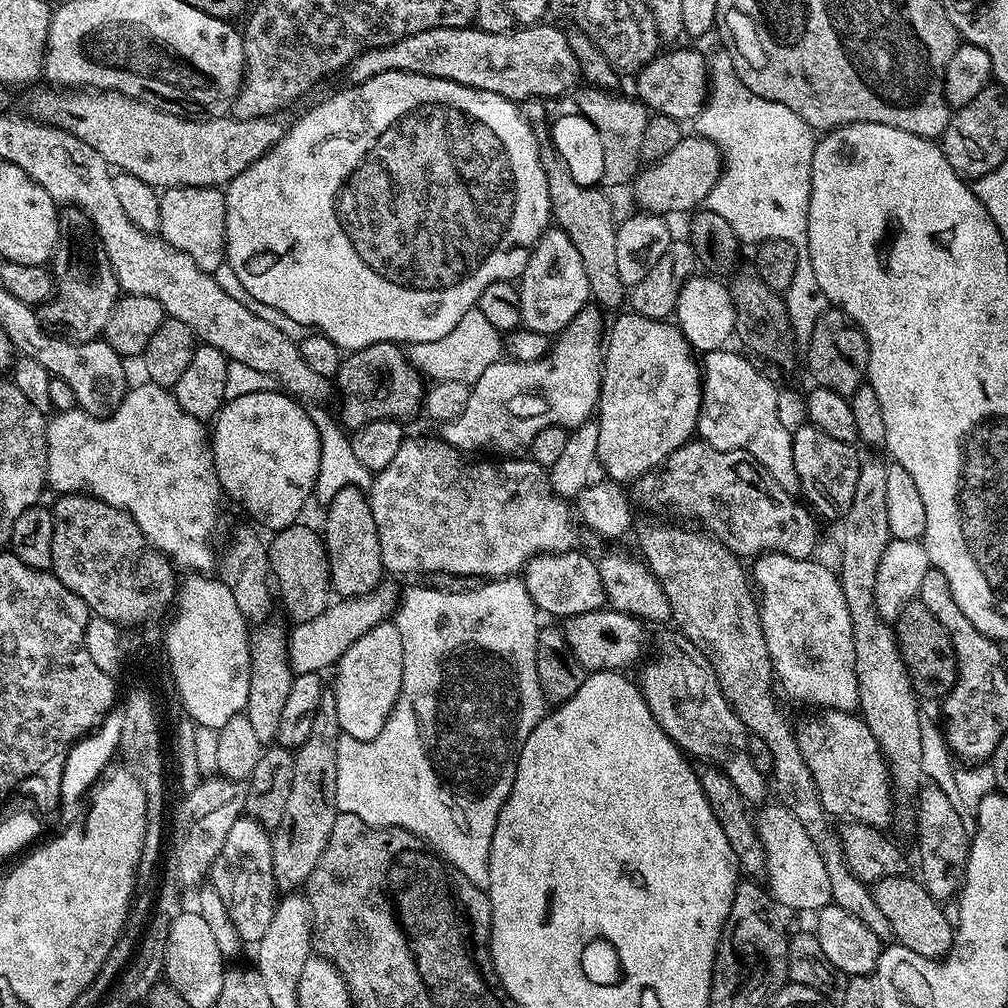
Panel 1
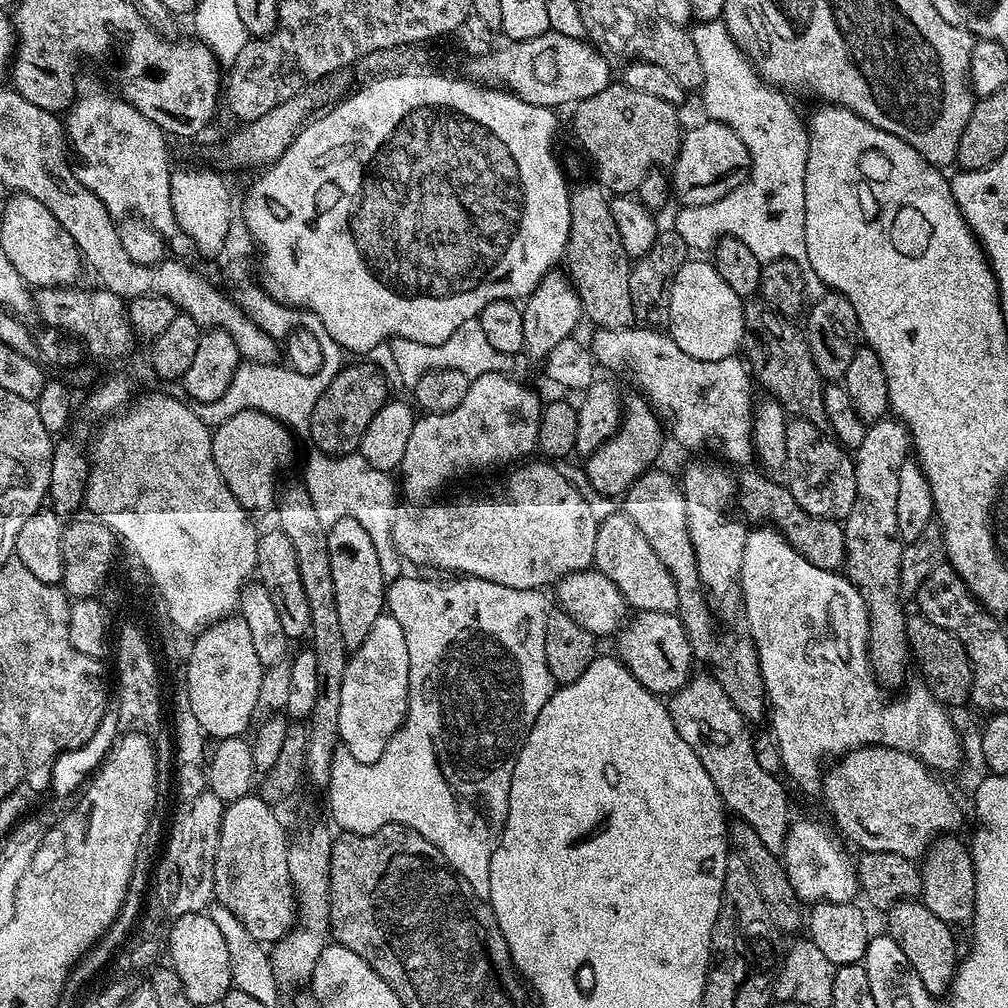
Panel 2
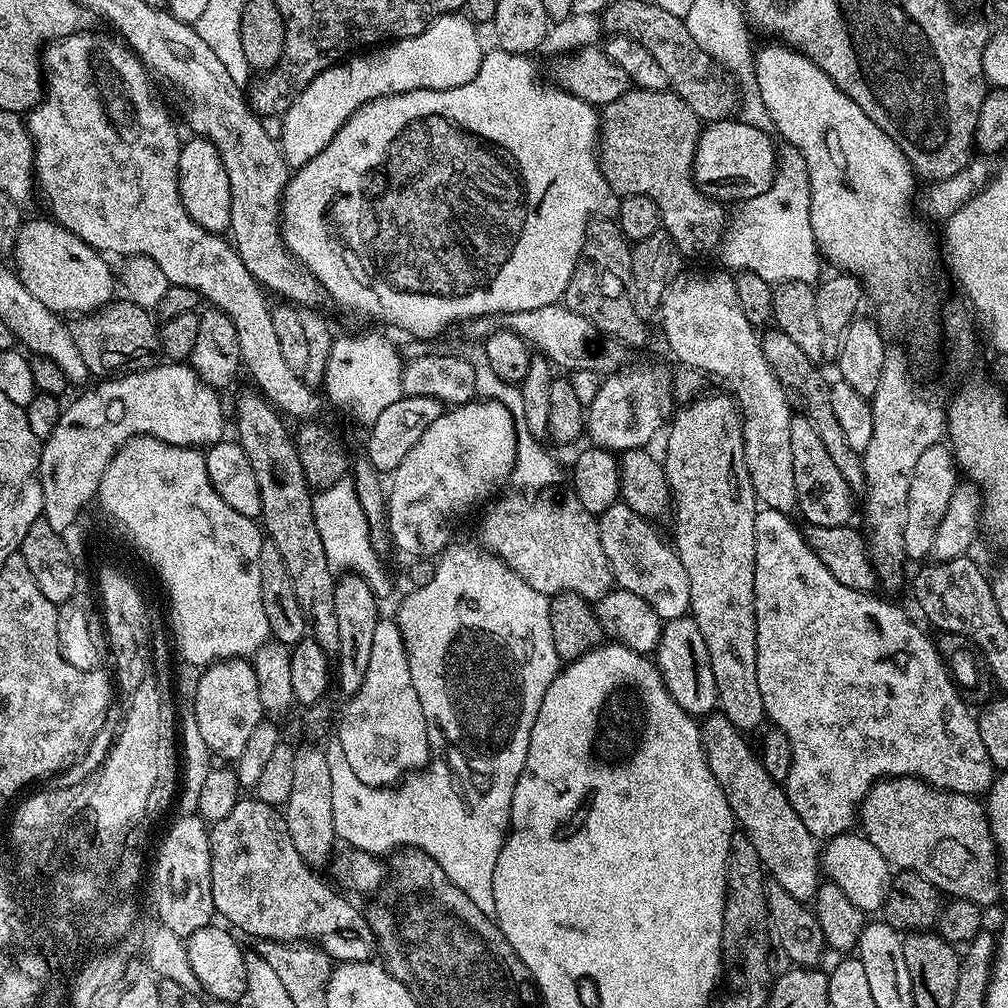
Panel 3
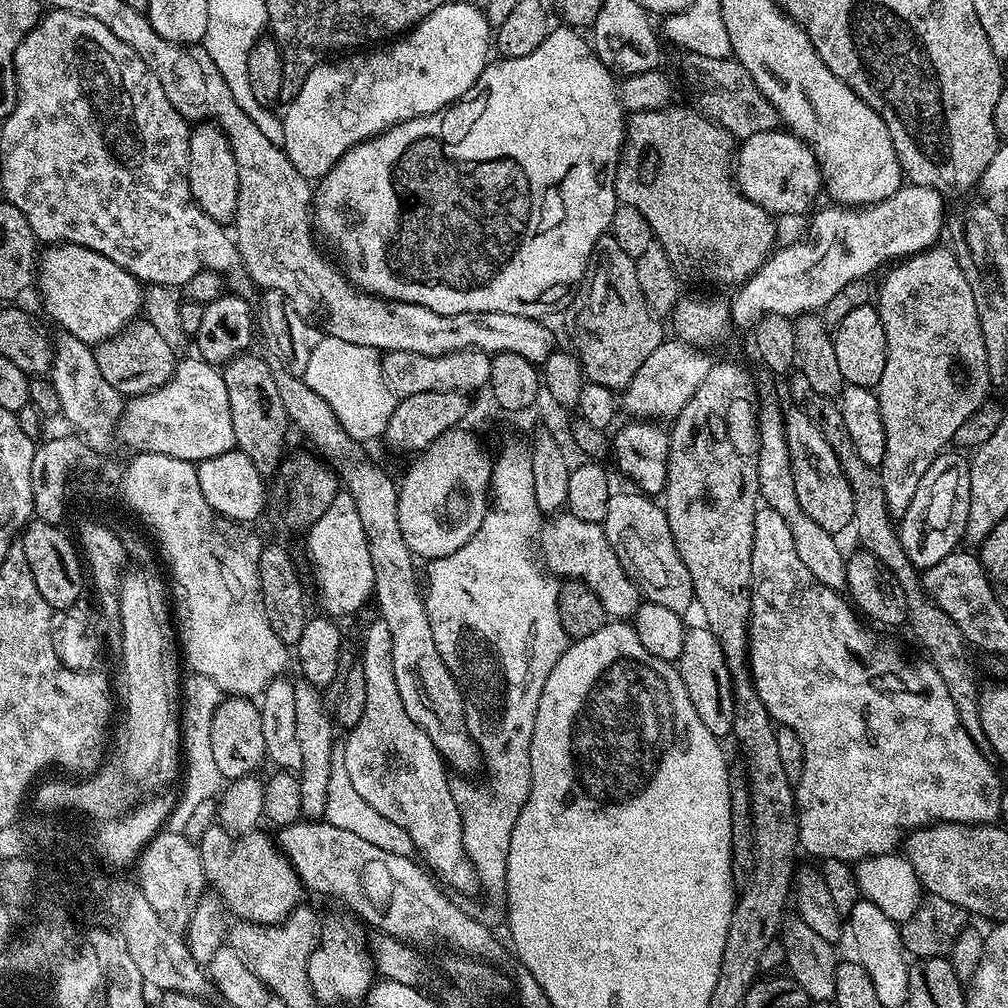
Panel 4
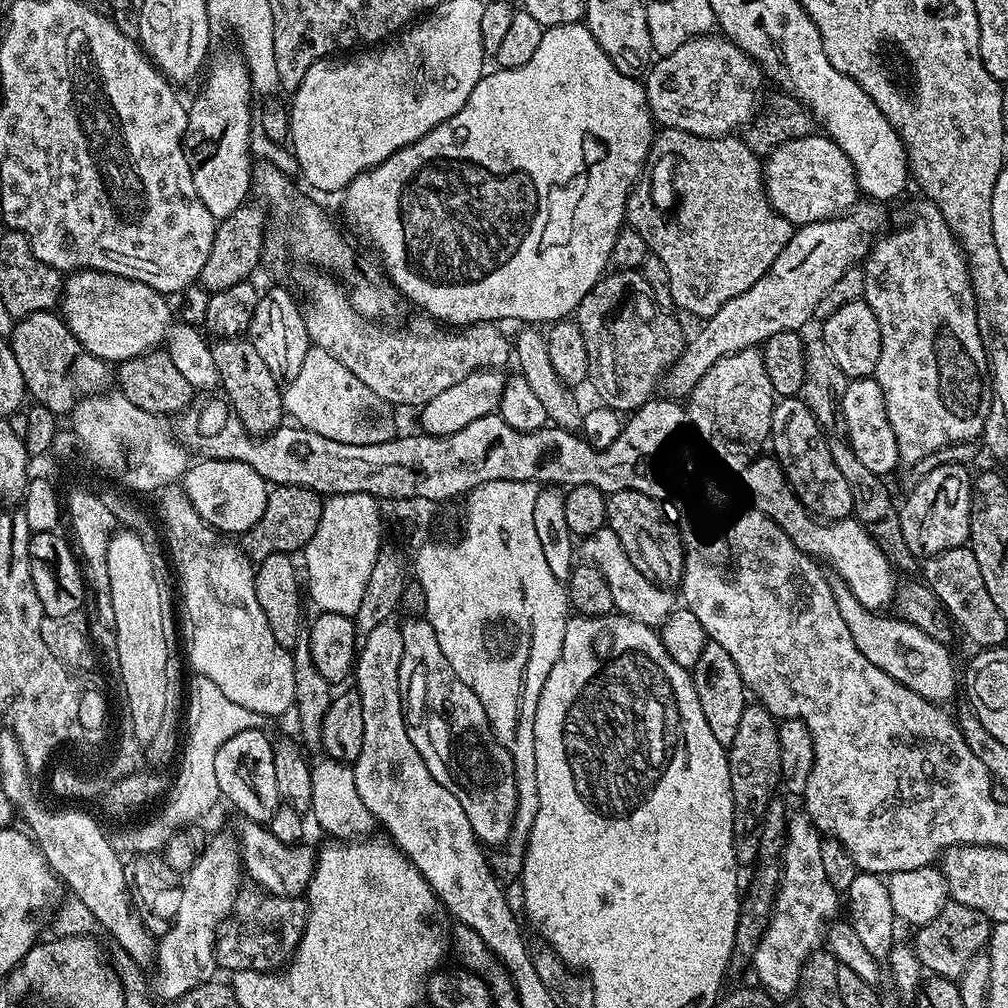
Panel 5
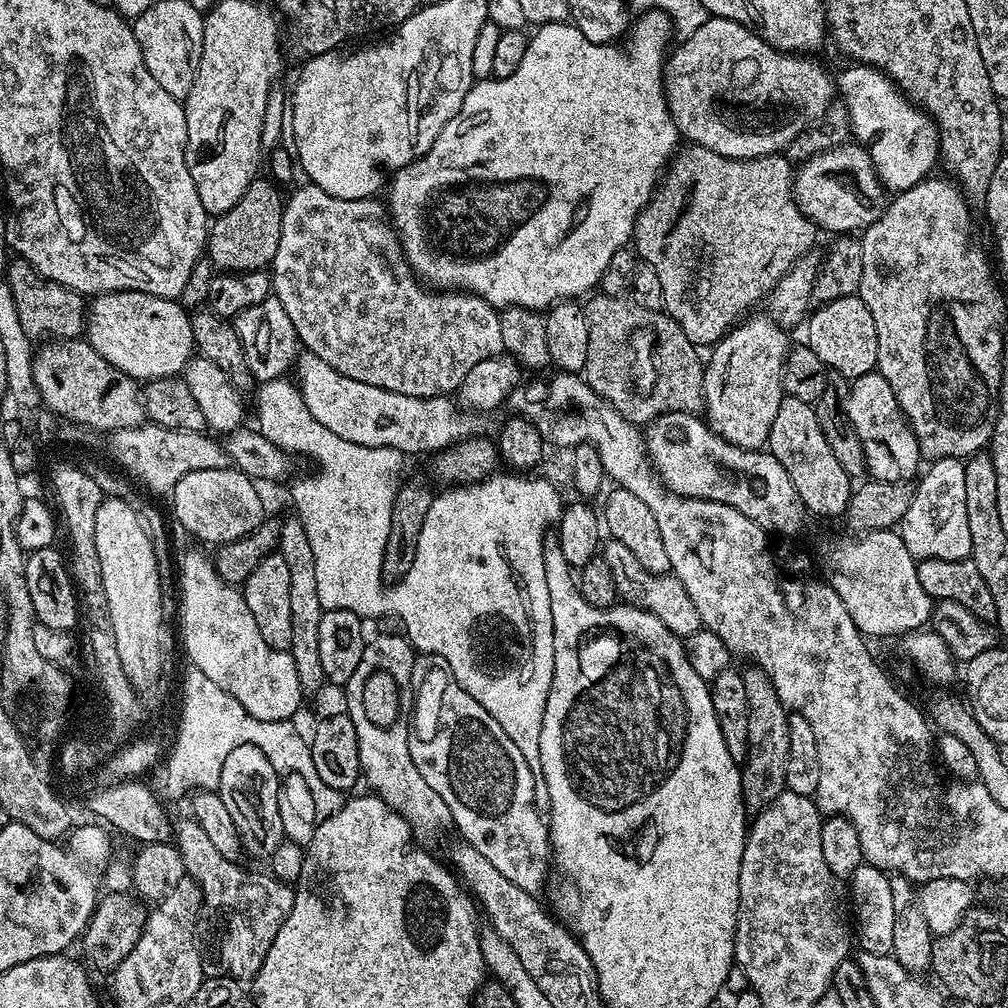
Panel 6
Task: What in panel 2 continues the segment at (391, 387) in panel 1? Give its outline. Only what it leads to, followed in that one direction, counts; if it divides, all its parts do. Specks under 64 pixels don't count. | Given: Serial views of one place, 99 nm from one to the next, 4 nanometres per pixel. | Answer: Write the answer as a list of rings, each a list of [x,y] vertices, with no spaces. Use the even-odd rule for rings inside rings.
[[[371,362],[365,364],[349,363],[344,366],[326,392],[314,406],[312,420],[306,425],[312,431],[312,444],[325,453],[355,453],[362,434],[366,434],[366,426],[370,426],[370,418],[382,410],[389,399],[386,376]]]

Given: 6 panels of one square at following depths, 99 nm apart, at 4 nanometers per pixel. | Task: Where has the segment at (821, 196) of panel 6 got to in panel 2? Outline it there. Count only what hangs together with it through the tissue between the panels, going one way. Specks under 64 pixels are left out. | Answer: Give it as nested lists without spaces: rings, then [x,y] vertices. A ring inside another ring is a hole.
[[[705,119],[703,123],[696,124],[689,132],[687,129],[683,133],[676,161],[670,166],[671,195],[675,199],[677,196],[681,200],[679,203],[689,208],[706,206],[710,202],[718,202],[718,198],[730,194],[730,190],[734,190],[739,184],[747,180],[750,167],[746,146],[742,142],[742,138],[738,138],[738,134],[734,134],[734,130],[730,130],[730,126],[709,119]]]

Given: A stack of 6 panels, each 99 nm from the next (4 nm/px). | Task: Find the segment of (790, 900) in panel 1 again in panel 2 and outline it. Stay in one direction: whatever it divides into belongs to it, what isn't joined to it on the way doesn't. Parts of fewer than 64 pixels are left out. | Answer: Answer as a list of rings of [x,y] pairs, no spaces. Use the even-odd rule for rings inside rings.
[[[793,819],[784,833],[782,863],[790,886],[802,902],[829,900],[839,904],[851,904],[861,891],[860,877],[856,873],[853,857],[848,857],[824,828],[808,820]]]

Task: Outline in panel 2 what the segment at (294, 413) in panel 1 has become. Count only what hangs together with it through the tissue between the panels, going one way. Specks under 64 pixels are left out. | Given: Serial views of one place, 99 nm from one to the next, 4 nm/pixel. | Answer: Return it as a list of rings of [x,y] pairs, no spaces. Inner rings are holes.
[[[246,408],[214,428],[212,453],[218,474],[230,486],[234,498],[249,510],[273,507],[278,496],[276,475],[292,456],[293,433],[287,424],[257,409]]]

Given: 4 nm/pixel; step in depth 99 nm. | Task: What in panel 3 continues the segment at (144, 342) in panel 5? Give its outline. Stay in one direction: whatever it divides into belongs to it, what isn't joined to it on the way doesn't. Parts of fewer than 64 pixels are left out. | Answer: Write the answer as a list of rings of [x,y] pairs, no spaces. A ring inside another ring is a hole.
[[[51,218],[25,219],[21,223],[15,260],[14,268],[22,286],[26,286],[42,306],[57,314],[97,312],[104,305],[113,303],[115,292],[118,292],[118,280],[112,277],[112,268],[104,261],[107,259]]]

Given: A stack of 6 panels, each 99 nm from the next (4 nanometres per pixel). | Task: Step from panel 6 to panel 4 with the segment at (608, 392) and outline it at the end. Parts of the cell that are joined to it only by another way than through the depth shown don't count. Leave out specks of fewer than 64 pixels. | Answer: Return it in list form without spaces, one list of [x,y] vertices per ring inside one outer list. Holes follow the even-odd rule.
[[[610,234],[601,236],[591,245],[588,269],[567,308],[568,328],[572,331],[572,340],[576,343],[574,351],[580,358],[585,377],[591,383],[613,390],[625,389],[646,358],[666,339],[660,325],[663,323],[644,304],[635,259],[626,254]]]

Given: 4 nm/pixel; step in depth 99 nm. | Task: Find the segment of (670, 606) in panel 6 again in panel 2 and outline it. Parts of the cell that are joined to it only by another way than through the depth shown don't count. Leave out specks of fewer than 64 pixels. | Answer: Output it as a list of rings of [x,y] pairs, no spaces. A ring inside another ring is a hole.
[[[525,463],[523,466],[513,467],[511,469],[513,472],[505,478],[500,492],[494,493],[493,496],[464,496],[461,500],[444,500],[441,504],[428,502],[421,507],[424,509],[417,516],[412,512],[401,511],[393,526],[393,544],[399,555],[408,564],[425,564],[428,568],[441,568],[444,572],[456,572],[452,574],[459,574],[464,578],[485,580],[486,582],[494,582],[498,586],[506,586],[514,590],[530,590],[531,592],[547,589],[547,584],[548,587],[555,585],[556,581],[562,579],[563,576],[569,576],[572,572],[589,571],[594,564],[594,542],[596,541],[598,516],[592,513],[592,508],[588,505],[587,498],[579,492],[579,487],[576,484],[566,482],[566,478],[562,478],[562,474],[558,474],[555,463],[544,463],[548,464]]]

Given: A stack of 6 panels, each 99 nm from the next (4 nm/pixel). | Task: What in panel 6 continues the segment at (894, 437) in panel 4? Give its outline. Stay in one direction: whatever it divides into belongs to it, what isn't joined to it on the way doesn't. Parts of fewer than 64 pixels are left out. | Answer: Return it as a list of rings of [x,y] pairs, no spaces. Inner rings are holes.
[[[929,178],[910,186],[910,190],[895,193],[889,199],[888,209],[868,228],[863,229],[859,237],[862,250],[862,282],[859,298],[866,302],[866,310],[874,317],[874,326],[878,326],[878,362],[877,369],[890,382],[890,390],[894,390],[894,398],[898,398],[898,406],[903,410],[908,425],[918,438],[921,457],[925,461],[943,460],[946,450],[960,448],[959,455],[967,458],[977,455],[989,447],[994,434],[994,422],[998,418],[998,386],[1002,374],[1002,354],[1006,351],[1004,344],[1004,300],[1000,297],[1001,285],[994,275],[994,268],[988,265],[982,249],[976,245],[976,232],[972,229],[972,212],[970,201],[964,195],[959,184],[948,180]]]

